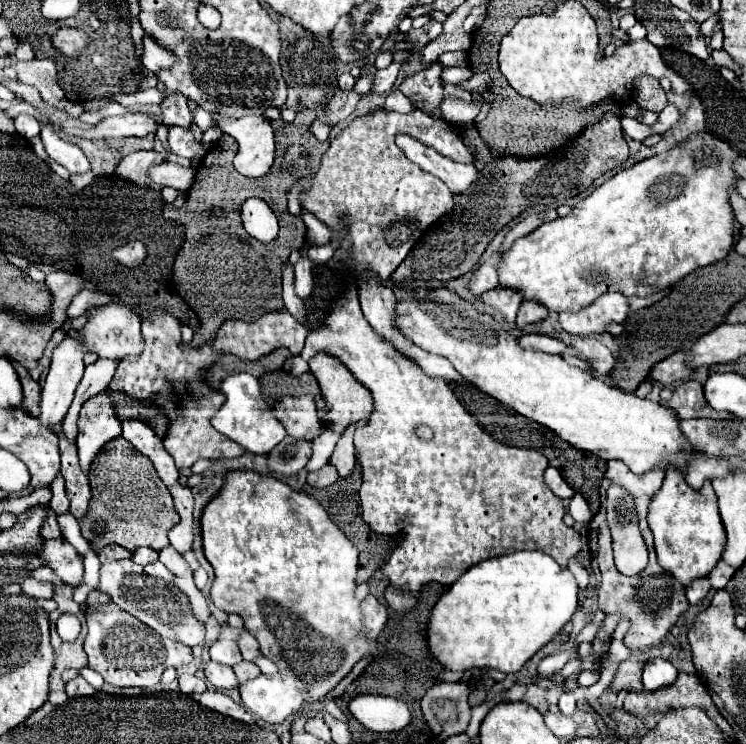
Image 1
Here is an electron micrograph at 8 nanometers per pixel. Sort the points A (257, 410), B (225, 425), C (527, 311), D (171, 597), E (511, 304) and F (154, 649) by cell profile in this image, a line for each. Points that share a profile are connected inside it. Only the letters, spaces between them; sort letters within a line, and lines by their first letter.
A B
C
D
E
F

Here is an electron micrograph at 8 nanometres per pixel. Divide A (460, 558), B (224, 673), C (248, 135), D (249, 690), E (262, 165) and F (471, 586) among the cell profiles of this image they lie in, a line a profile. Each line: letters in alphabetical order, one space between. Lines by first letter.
A
B
C E
D
F

